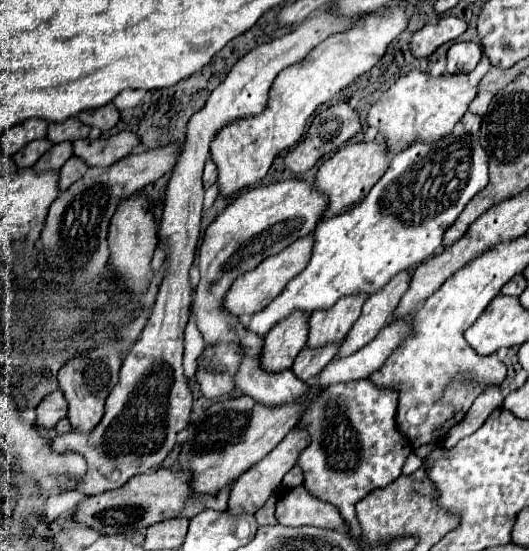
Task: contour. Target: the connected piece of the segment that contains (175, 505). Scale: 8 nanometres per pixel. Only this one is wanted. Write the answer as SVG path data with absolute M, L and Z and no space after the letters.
M161 467L157 471L129 479L121 489L87 497L83 503L79 503L75 517L77 521L85 523L87 527L93 527L101 535L131 535L133 531L145 531L147 527L161 523L165 519L173 519L173 517L191 519L203 509L227 511L231 485L223 487L215 495L199 495L191 489L189 483L191 483L191 475L187 471Z

